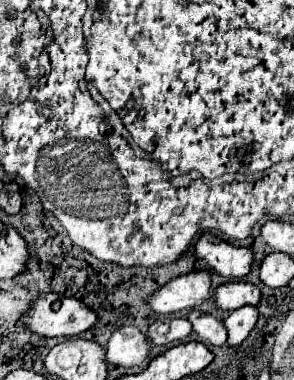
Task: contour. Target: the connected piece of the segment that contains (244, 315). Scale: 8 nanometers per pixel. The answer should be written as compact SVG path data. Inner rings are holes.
M243 306L239 310L233 310L229 318L225 318L225 328L229 330L229 346L239 346L255 328L257 318L259 312L255 306Z

